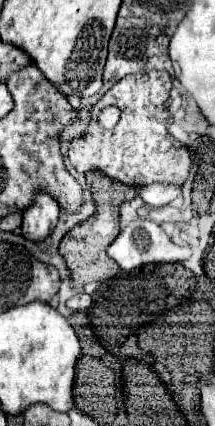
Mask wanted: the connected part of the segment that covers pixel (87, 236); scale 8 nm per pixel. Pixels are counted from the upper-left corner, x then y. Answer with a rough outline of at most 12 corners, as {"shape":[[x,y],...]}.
{"shape":[[96,170],[86,180],[96,216],[60,242],[72,286],[116,276],[106,248],[120,232],[120,204],[136,198]]}

